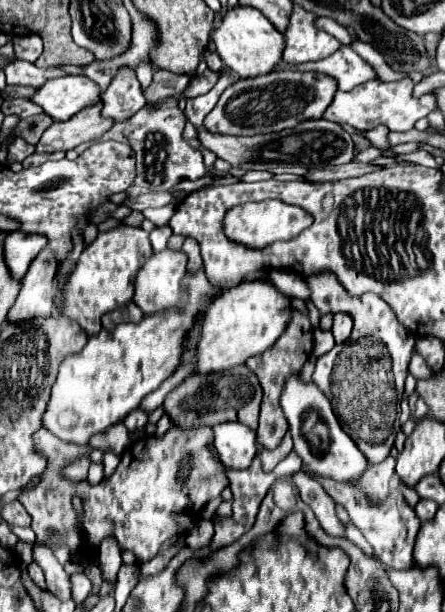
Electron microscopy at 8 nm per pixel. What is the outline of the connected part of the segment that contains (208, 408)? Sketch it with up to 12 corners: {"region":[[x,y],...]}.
{"region":[[247,365],[221,385],[187,377],[163,407],[177,425],[257,429],[263,389]]}

